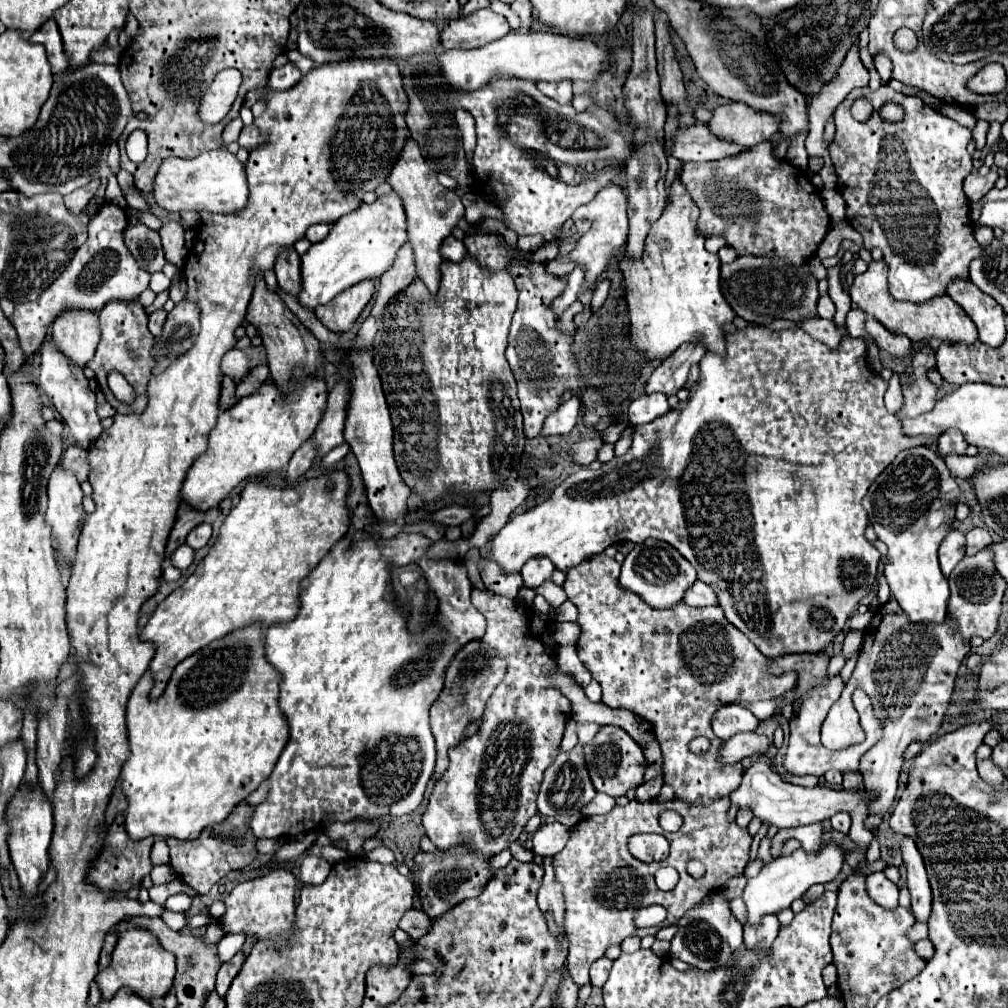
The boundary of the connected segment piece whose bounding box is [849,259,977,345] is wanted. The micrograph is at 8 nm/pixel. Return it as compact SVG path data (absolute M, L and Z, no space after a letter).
M871 261L867 273L857 275L853 279L853 285L849 287L849 295L855 301L859 309L863 309L867 315L873 315L879 319L887 329L893 329L897 333L907 335L913 343L939 339L939 341L963 341L967 345L977 341L977 327L975 323L967 317L961 305L957 305L949 295L939 295L933 297L931 301L925 303L911 303L911 301L895 301L889 293L887 287L887 263L881 261Z

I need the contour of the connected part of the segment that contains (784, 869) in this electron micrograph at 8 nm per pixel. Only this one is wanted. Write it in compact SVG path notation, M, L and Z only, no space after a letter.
M827 843L815 853L807 853L803 849L797 849L791 855L785 855L785 857L779 857L779 859L767 863L757 877L747 879L747 887L743 891L743 901L749 911L747 923L759 923L763 915L769 915L769 913L775 915L777 911L787 909L791 905L791 901L801 899L803 893L811 885L833 881L839 875L841 867L847 859L847 853L849 853L849 849L835 845L835 843Z

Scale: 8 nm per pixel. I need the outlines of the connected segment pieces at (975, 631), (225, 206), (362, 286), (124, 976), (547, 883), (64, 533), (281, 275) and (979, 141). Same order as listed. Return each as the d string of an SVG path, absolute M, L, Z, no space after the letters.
M985 547L971 557L963 557L949 575L949 587L951 587L949 615L959 623L961 635L967 641L975 635L979 635L983 639L991 639L997 631L997 625L999 625L1003 593L1007 587L1007 581L995 569L991 549Z
M225 147L203 151L193 159L171 157L165 159L155 175L153 197L155 203L171 213L179 211L211 211L211 213L235 213L247 205L247 177L245 167Z
M359 281L359 285L351 285L351 289L339 293L331 303L319 305L315 309L317 319L331 331L347 331L369 303L375 291L375 281Z
M121 921L119 925L115 925L115 933L119 935L119 939L113 949L111 963L95 977L97 985L101 987L103 999L111 999L121 987L131 987L137 995L145 997L147 1001L151 997L165 997L167 991L173 987L175 955L171 951L165 951L159 939L149 929L135 927L135 925L129 925L127 921Z
M545 857L543 861L545 877L539 887L539 909L543 911L547 919L547 927L553 937L559 937L565 933L565 897L563 897L563 885L555 881L555 869L553 869L553 857Z
M57 465L49 477L47 485L49 495L49 509L47 509L47 523L51 525L53 541L57 541L57 551L71 563L77 549L77 529L85 515L81 499L83 491L79 481L71 469Z
M293 247L279 251L279 257L275 261L277 283L283 291L291 295L299 295L299 289L301 289L301 267L299 265L301 261Z
M977 119L976 126L972 131L972 138L975 141L976 149L982 150L986 145L986 134L990 123L985 120Z

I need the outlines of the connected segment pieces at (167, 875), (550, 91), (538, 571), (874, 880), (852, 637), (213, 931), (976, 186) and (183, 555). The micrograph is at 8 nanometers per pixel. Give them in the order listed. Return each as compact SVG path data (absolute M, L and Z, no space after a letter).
M157 865L151 869L151 879L153 879L153 885L163 885L163 883L169 883L177 877L175 877L175 873L171 873L169 865Z
M539 81L537 83L537 87L539 87L539 91L541 93L545 93L547 97L551 97L551 99L555 99L557 103L571 103L571 97L573 97L573 93L571 93L571 81L553 81L553 83L547 83L547 81Z
M535 557L535 559L527 561L521 569L521 577L525 581L525 587L537 589L543 581L551 579L553 569L555 569L555 565L547 557Z
M871 873L871 875L867 875L865 881L867 881L867 893L877 905L881 905L885 909L895 909L899 905L897 903L899 889L883 873Z
M849 631L847 637L845 637L845 643L843 643L843 653L845 653L845 659L849 659L863 643L863 631Z
M213 921L213 925L207 927L205 939L207 939L207 943L215 943L215 941L219 941L223 935L225 935L225 931L223 931L223 927L221 927L221 921Z
M971 173L965 183L963 183L963 193L969 201L979 201L983 195L987 195L993 189L995 181L991 179L991 175L983 177L979 173Z
M181 545L181 547L171 555L171 563L173 563L177 569L185 571L185 569L193 563L193 549L187 547L187 545Z

